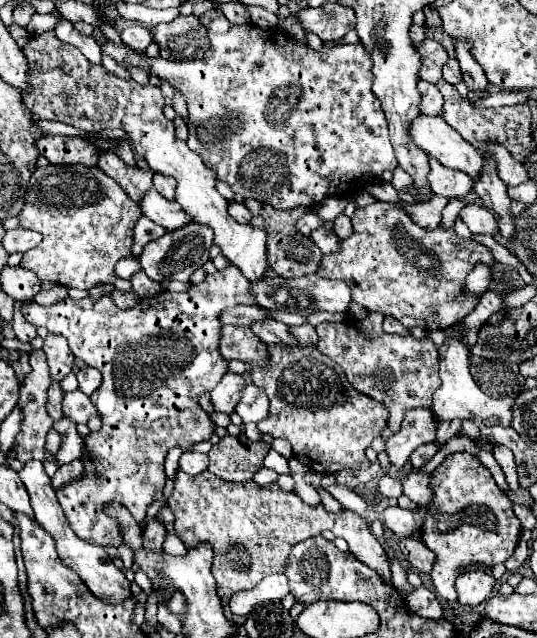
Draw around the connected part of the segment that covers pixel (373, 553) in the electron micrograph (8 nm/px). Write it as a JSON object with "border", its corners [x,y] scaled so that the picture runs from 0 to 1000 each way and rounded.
{"border":[[[331,737],[313,796],[328,809],[324,831],[346,856],[372,850],[395,853],[395,903],[402,906],[410,937],[425,937],[447,925],[469,925],[499,900],[529,900],[544,859],[577,840],[592,840],[600,831],[618,831],[622,840],[641,843],[652,865],[700,893],[719,915],[726,915],[730,906],[711,853],[663,803],[633,799],[615,806],[600,793],[577,796],[547,771],[521,768],[514,755],[480,762],[473,755],[421,755],[387,737],[365,746]]]}

